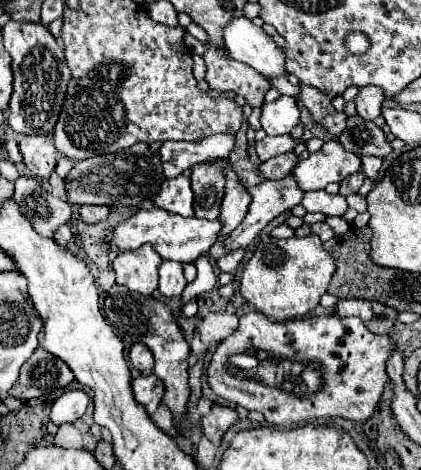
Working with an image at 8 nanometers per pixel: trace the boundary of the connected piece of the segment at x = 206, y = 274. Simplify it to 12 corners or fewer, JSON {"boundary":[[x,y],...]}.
{"boundary":[[208,254],[196,260],[198,276],[182,292],[184,304],[216,284]]}

